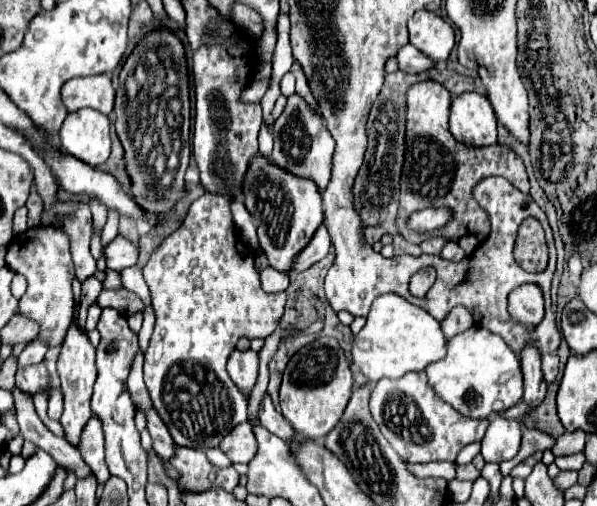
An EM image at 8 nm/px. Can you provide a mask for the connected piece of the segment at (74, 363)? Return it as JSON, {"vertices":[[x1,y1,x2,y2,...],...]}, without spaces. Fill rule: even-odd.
{"vertices":[[74,310,74,320,68,328,68,334,62,344,62,352,58,358,58,374,62,380,62,394,64,394,64,414,60,418,60,424,64,426,66,440,70,444,78,444,80,432,84,430,88,418,92,416,90,410,90,398,92,398,92,386,96,382,96,366,94,366,94,354,96,348,88,340,88,332,78,326,78,310]]}

